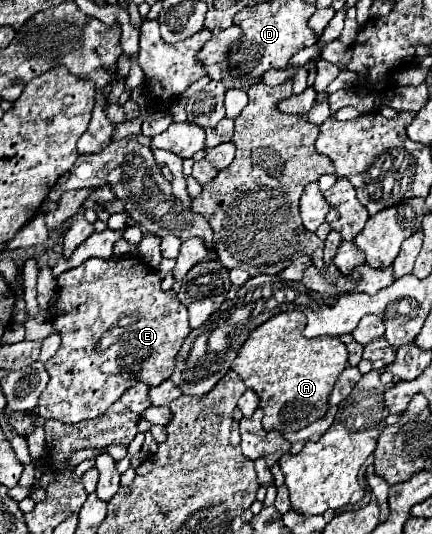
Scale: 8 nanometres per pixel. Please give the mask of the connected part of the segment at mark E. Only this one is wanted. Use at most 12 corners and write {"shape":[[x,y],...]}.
{"shape":[[131,258],[63,272],[37,414],[101,416],[191,328]]}

